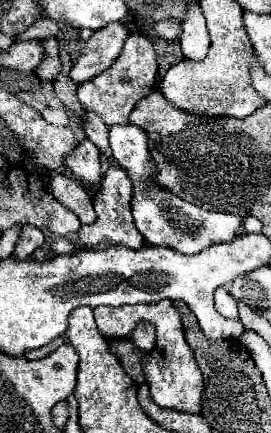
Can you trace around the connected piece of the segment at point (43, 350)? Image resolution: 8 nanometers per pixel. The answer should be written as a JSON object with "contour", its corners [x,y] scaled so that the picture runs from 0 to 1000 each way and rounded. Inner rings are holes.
{"contour":[[[207,778],[192,792],[177,792],[177,797],[148,801],[148,806],[118,806],[118,811],[96,811],[96,815],[89,815],[89,824],[96,824],[96,829],[155,829],[155,824],[170,824],[177,815],[207,811],[221,797],[236,797],[236,783],[229,783],[229,778]]]}

